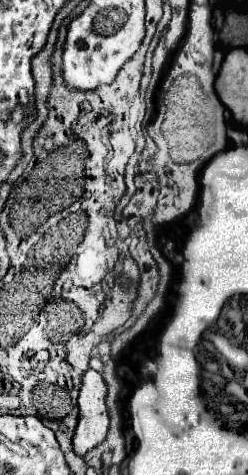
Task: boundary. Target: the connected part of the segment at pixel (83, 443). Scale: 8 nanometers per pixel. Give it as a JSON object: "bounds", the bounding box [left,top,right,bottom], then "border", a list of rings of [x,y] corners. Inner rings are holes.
{"bounds":[73,368,109,456],"border":[[[89,368],[83,376],[79,394],[79,424],[73,438],[73,450],[85,456],[91,448],[99,446],[109,432],[109,414],[105,406],[107,384],[103,376]]]}

